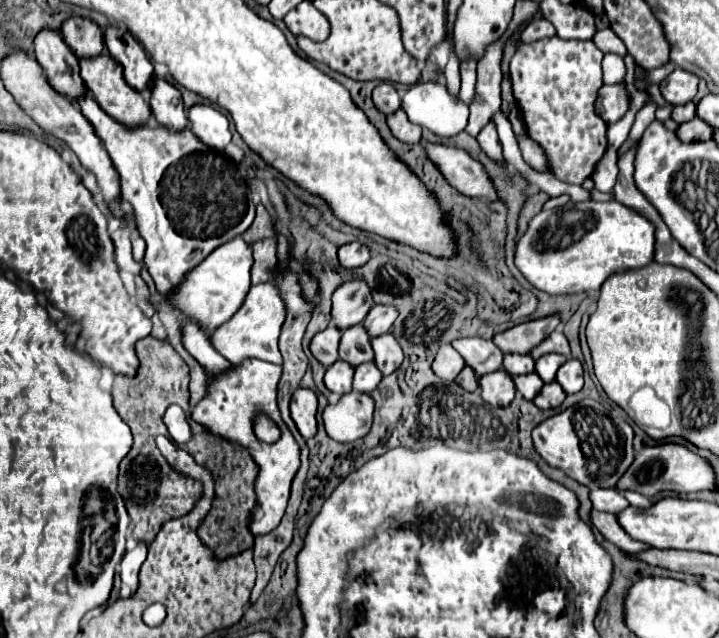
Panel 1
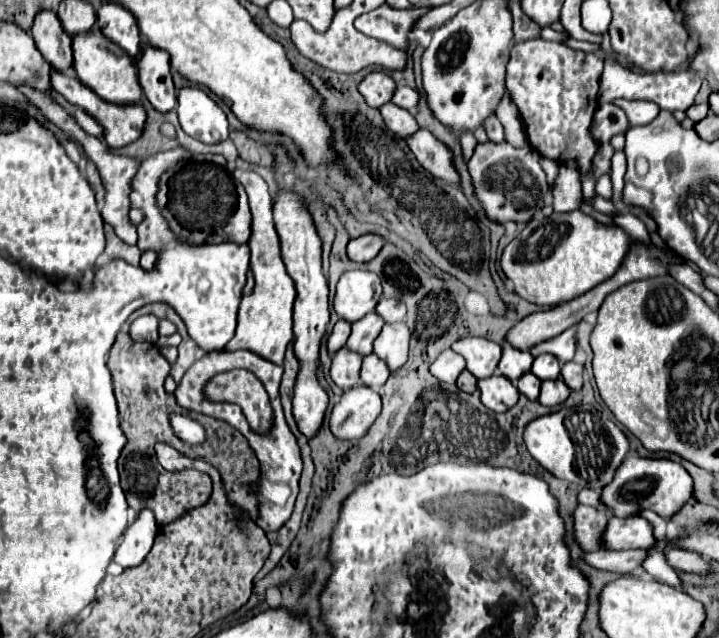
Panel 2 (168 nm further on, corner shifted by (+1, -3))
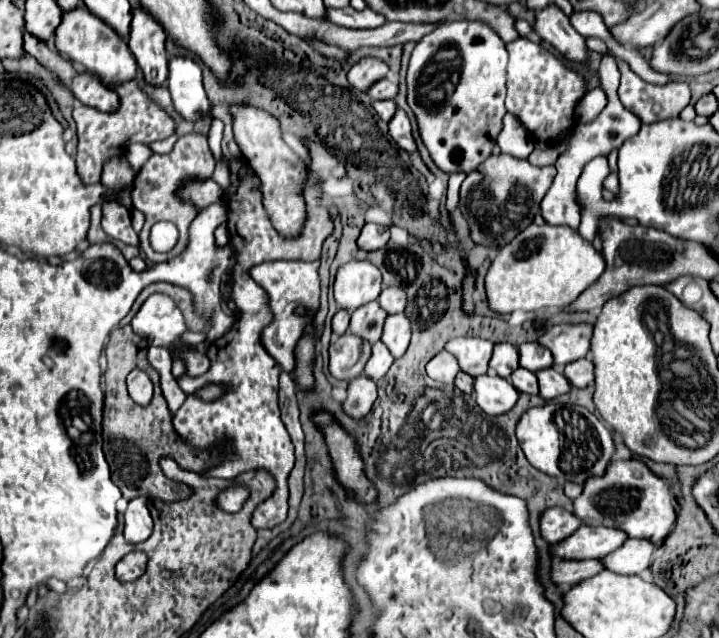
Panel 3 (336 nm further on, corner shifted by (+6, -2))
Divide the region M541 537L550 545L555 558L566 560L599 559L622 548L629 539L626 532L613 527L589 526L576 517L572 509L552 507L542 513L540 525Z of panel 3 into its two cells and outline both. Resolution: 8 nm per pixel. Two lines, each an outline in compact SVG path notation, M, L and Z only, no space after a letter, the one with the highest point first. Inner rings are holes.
M560 507L548 508L541 516L541 537L550 546L554 546L568 539L581 525L583 525L583 522L576 517L572 509Z
M581 525L568 539L550 546L555 558L566 560L599 559L627 544L626 532L613 527Z

